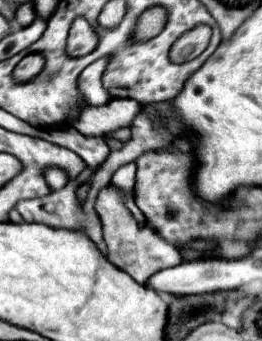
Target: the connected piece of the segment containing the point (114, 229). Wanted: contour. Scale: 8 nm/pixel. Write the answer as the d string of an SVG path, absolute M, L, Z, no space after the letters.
M107 186L99 192L99 198L97 198L97 214L103 222L103 236L105 236L105 242L107 242L107 248L109 248L109 254L107 258L121 270L129 272L129 276L133 280L137 280L139 284L147 284L149 276L153 276L159 268L169 268L169 266L177 266L181 264L181 256L179 252L175 250L175 246L167 244L161 236L157 236L151 228L143 226L139 228L133 220L133 216L129 214L129 210L123 206L123 200L121 200L121 192Z

